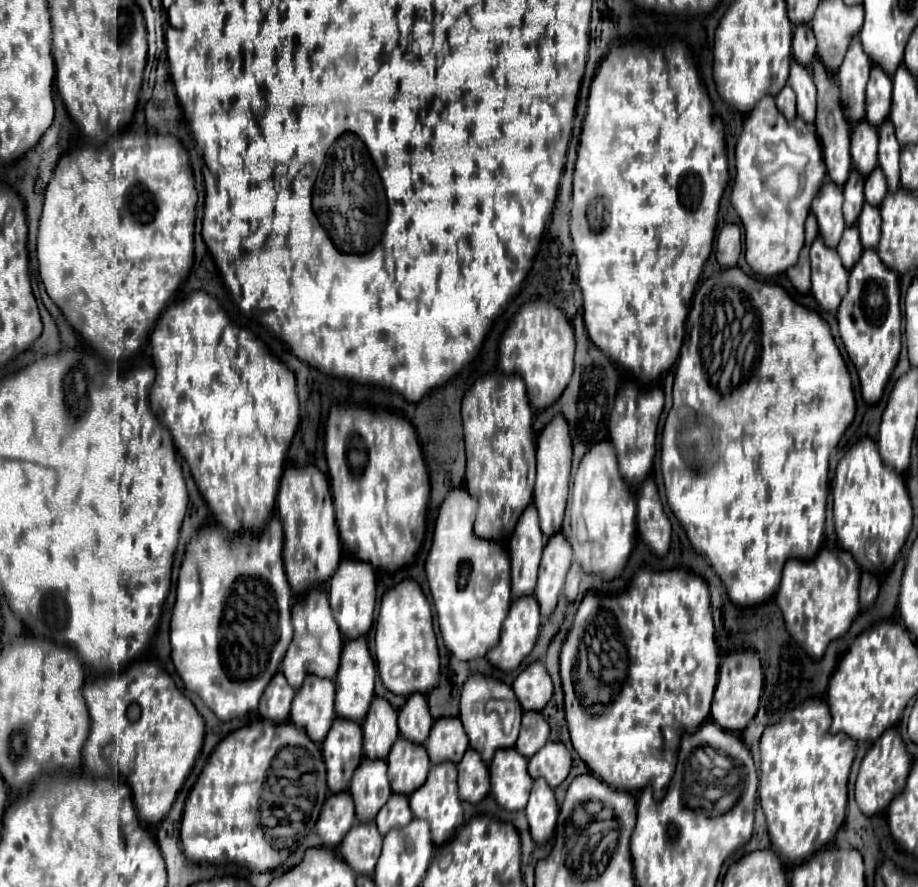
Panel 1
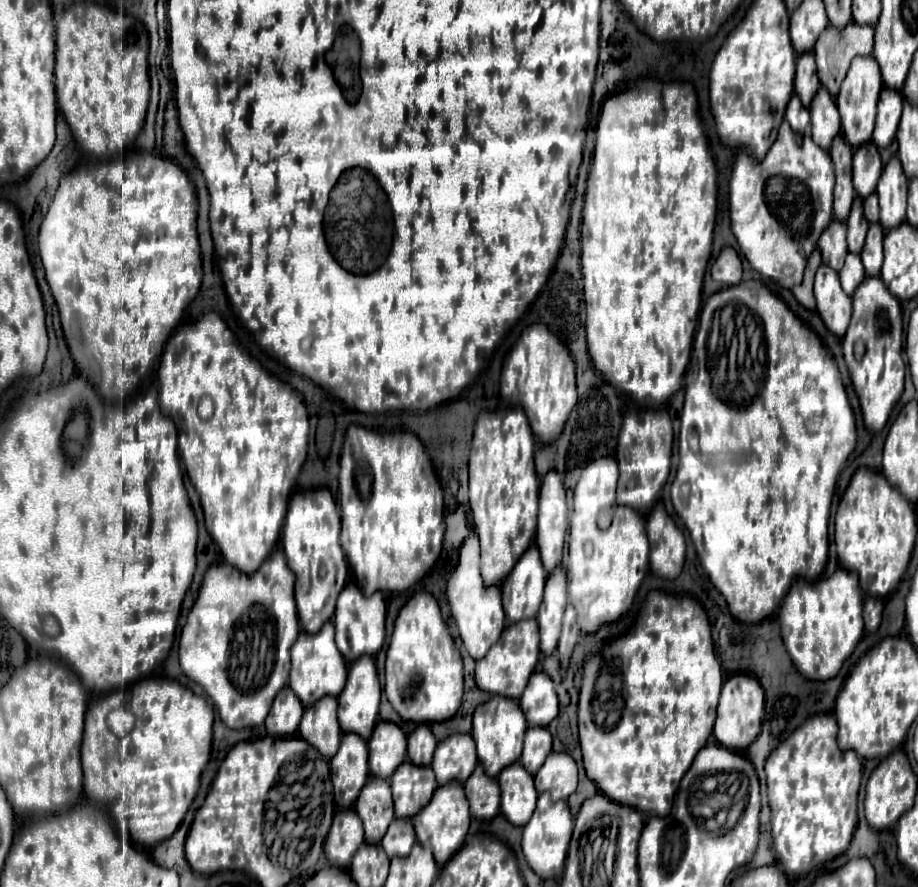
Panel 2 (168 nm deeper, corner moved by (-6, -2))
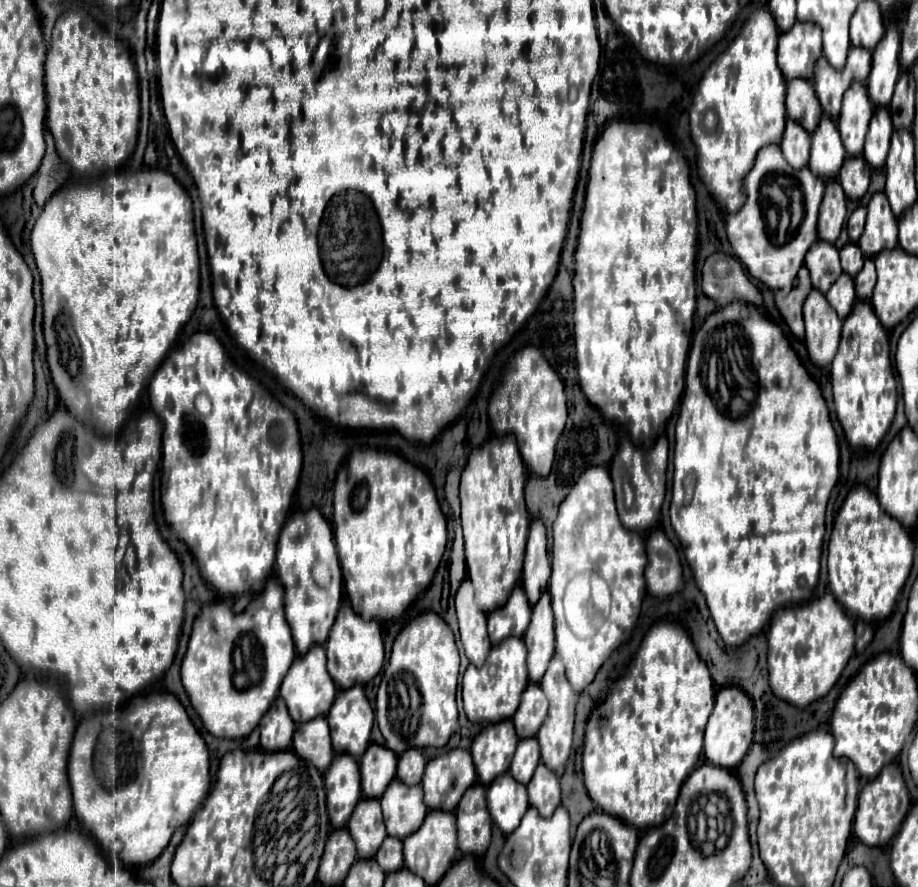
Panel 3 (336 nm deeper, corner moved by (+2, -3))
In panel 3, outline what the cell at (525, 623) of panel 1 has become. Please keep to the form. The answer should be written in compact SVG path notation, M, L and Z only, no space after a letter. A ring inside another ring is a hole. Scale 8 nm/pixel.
M508 638L502 644L494 646L488 660L482 668L468 666L462 680L462 700L464 712L470 722L488 722L496 724L496 720L510 720L520 704L520 696L528 686L526 672L526 646L522 638Z

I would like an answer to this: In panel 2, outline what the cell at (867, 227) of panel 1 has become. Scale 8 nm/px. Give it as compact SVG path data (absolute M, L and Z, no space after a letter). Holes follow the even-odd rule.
M870 223L866 243L864 243L864 249L862 249L862 263L866 267L866 275L876 275L876 277L880 275L880 267L882 267L882 259L884 259L882 239L884 239L882 225Z

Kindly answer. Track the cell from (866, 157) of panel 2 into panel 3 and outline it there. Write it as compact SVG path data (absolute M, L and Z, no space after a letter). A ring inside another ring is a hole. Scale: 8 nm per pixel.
M862 156L844 160L838 180L850 200L860 200L866 194L868 184L870 184L870 174L872 174L872 170Z

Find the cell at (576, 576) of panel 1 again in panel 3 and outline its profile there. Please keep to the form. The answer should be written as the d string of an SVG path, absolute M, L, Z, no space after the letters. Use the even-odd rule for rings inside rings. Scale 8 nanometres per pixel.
M558 656L552 658L544 678L540 680L540 688L546 694L550 708L548 708L548 716L540 728L540 732L536 734L538 744L540 744L540 754L542 754L542 762L546 768L550 768L556 774L562 774L568 758L570 758L570 750L572 750L572 736L574 736L574 718L576 718L576 700L578 696L572 692L572 686L568 684L566 672L564 672L564 664Z

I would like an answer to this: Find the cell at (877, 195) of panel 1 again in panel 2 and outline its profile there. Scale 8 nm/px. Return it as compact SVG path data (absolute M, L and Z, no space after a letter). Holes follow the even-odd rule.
M872 193L868 199L864 199L864 215L870 223L878 221L880 215L878 215L878 195L876 193Z

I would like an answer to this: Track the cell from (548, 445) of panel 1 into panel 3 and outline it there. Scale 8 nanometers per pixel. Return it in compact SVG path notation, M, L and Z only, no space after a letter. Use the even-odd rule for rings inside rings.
M532 520L522 574L522 588L532 606L540 600L540 596L548 588L548 580L550 580L550 556L546 548L546 530L540 520Z

